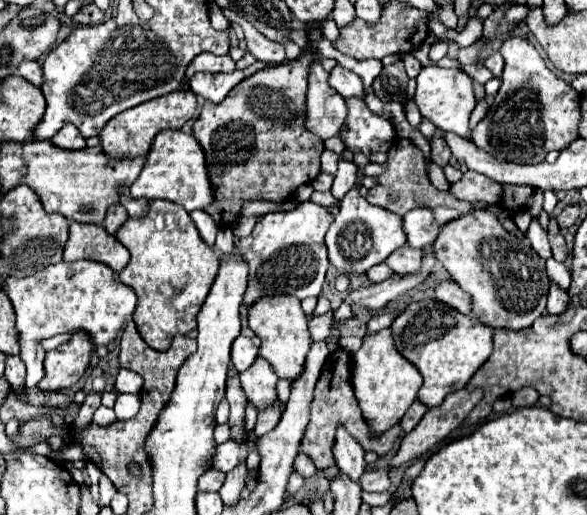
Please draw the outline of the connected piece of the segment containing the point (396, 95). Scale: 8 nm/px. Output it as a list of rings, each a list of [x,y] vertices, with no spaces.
[[[395,61],[393,65],[383,67],[381,75],[373,83],[373,89],[375,89],[375,95],[383,103],[391,103],[391,101],[401,103],[405,99],[407,81],[409,81],[409,77],[405,73],[403,63],[401,61]]]

